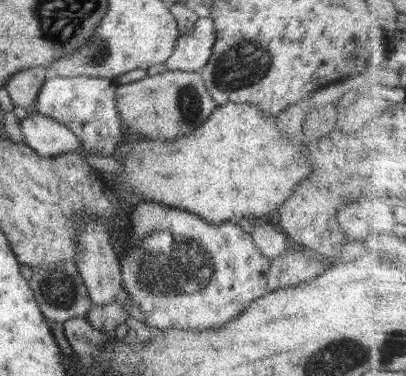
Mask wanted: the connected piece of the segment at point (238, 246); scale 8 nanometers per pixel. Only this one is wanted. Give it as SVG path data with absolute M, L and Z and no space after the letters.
M146 201L137 204L123 219L125 232L121 242L125 239L125 250L119 256L122 288L139 305L150 329L205 332L221 328L256 298L270 292L266 276L271 268L271 258L261 253L252 236L235 221L211 225L189 211Z

